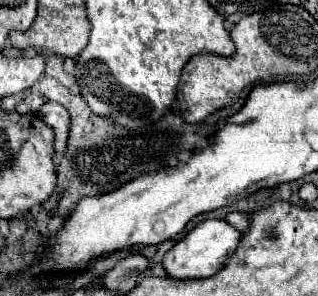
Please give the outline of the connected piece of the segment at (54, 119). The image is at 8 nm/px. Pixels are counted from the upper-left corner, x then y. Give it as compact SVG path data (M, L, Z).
M47 101L41 111L41 119L55 129L55 151L65 153L65 141L69 139L69 111L53 101Z

